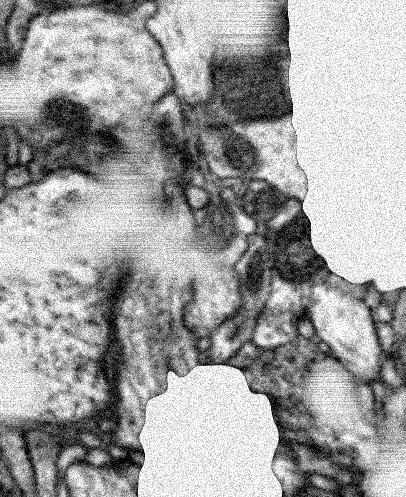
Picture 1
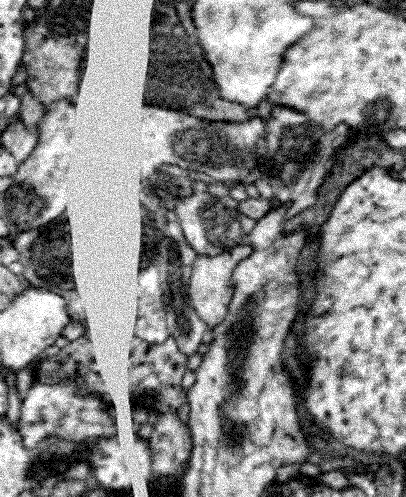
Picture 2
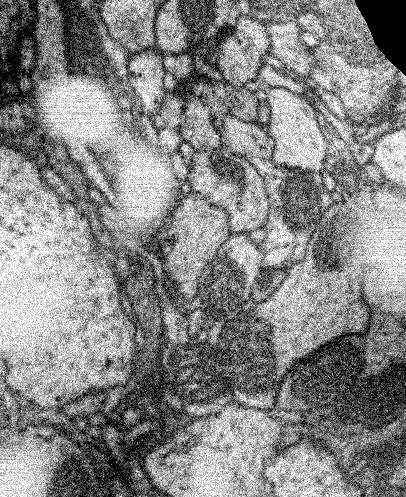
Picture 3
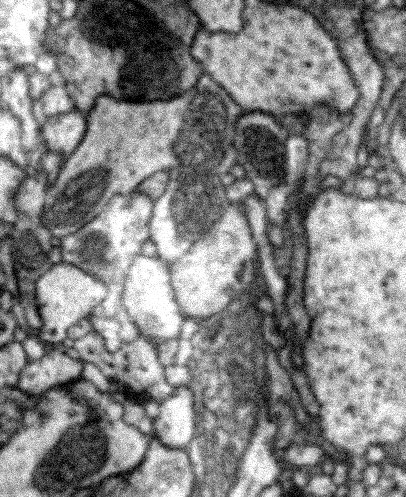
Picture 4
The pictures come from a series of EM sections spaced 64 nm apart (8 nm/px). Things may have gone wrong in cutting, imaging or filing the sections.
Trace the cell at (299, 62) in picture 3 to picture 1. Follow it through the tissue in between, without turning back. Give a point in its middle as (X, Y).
(396, 408)

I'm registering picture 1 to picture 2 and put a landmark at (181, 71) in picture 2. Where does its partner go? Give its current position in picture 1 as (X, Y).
(233, 71)

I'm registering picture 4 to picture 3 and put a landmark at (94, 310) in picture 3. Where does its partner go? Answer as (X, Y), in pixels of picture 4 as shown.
(333, 264)

